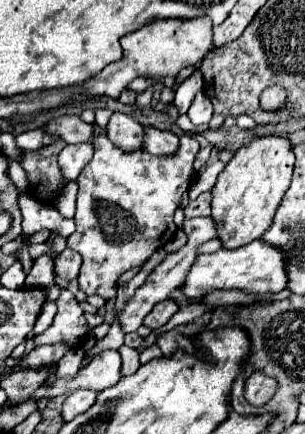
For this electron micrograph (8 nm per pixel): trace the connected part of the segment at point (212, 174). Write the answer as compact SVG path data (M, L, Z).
M216 161L212 165L208 165L206 169L202 169L196 177L194 177L194 183L190 187L190 199L196 199L200 193L204 191L210 191L218 179L218 175L222 173L222 169L226 167L226 163L222 161Z

